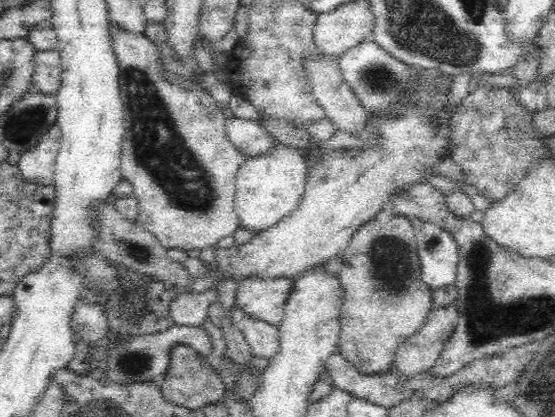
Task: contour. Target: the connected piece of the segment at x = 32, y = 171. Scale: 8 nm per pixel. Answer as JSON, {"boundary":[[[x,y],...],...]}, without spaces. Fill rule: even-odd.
{"boundary":[[[53,123],[39,139],[39,142],[22,153],[17,166],[27,182],[47,186],[53,182],[54,164],[60,147],[59,123]]]}

